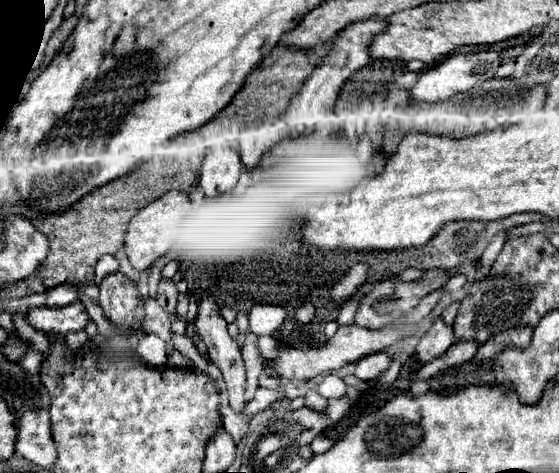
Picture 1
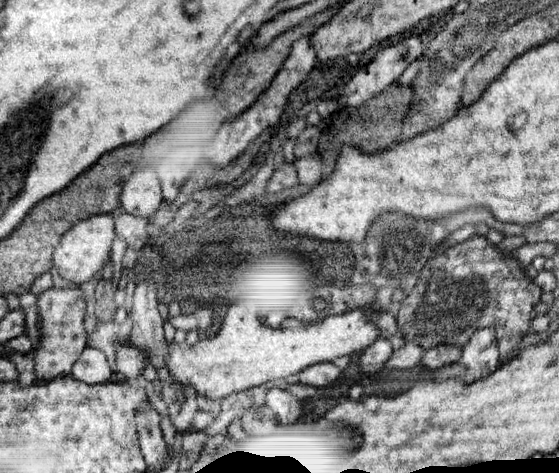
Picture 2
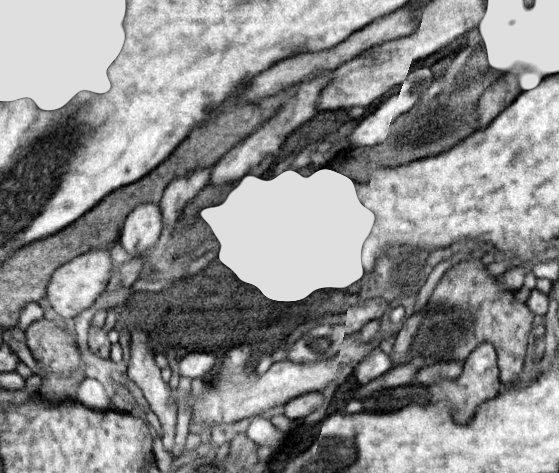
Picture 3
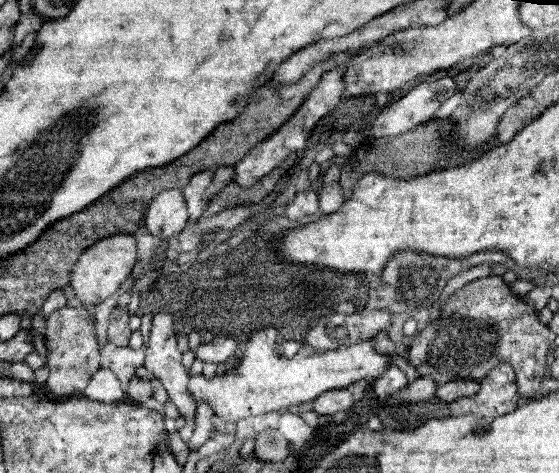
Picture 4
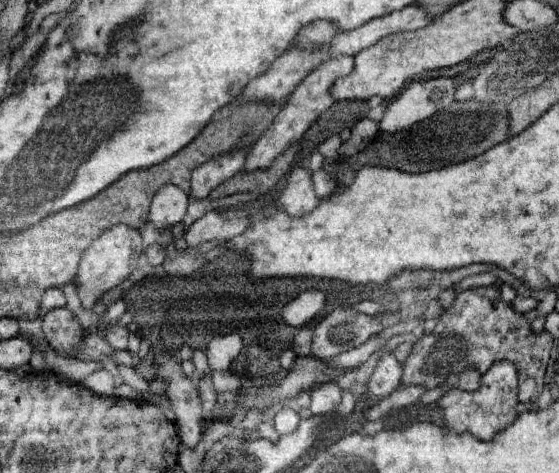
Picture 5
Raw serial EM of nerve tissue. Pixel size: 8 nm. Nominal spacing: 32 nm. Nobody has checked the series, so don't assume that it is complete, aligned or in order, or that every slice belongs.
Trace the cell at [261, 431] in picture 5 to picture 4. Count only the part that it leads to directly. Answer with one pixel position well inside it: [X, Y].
[271, 445]

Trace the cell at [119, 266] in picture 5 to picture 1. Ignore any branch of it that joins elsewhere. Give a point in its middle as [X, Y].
[152, 232]

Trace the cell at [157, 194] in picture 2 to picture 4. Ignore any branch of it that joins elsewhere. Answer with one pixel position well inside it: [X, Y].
[167, 214]

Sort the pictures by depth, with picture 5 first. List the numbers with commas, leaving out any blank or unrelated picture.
5, 1, 3, 4, 2

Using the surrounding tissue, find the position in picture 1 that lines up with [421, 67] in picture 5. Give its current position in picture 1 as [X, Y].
[465, 39]

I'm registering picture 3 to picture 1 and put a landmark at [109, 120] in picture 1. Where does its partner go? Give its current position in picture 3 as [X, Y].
[52, 177]

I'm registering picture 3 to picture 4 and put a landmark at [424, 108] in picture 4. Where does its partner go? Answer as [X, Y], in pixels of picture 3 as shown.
[404, 100]

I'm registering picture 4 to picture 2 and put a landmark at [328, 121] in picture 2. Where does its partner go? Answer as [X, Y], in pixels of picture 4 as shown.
[353, 152]

